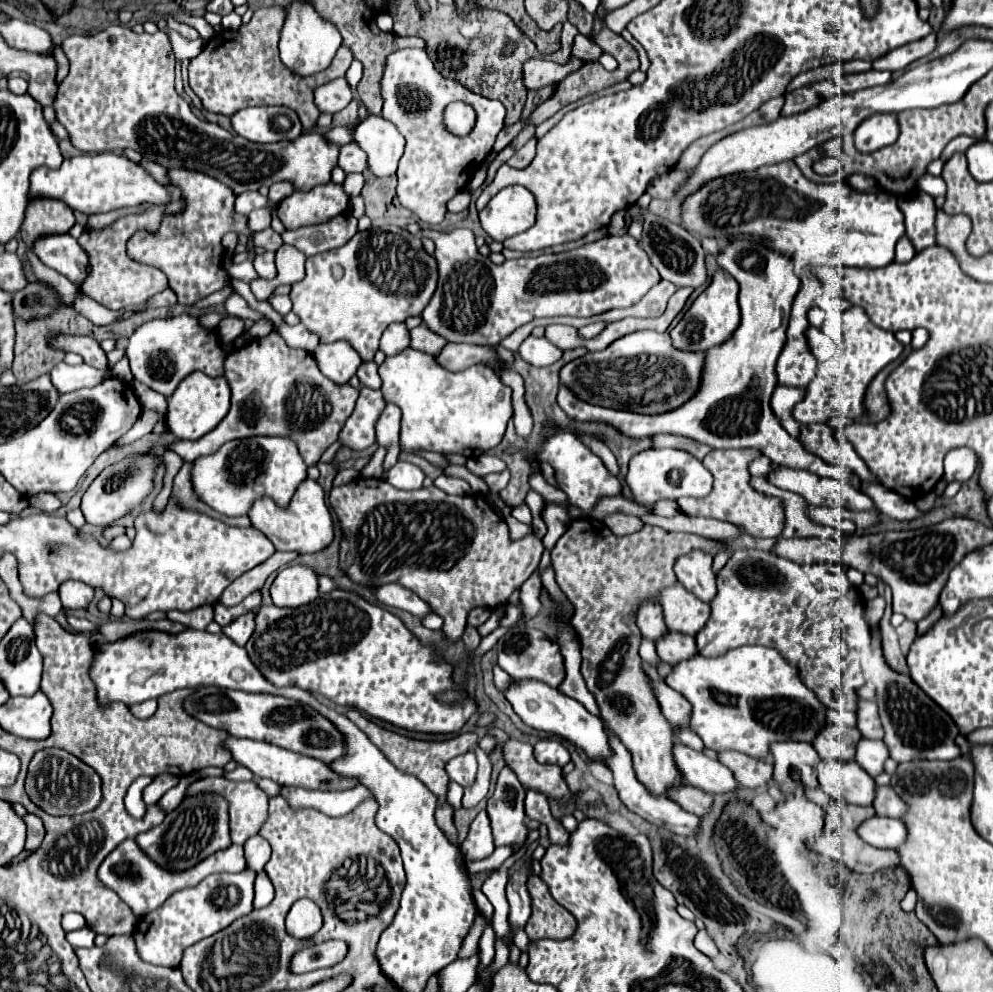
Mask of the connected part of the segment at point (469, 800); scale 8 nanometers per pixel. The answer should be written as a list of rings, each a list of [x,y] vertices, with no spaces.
[[[477,747],[475,753],[477,753],[477,761],[479,761],[479,771],[477,771],[477,777],[475,777],[473,785],[465,787],[463,807],[479,805],[487,797],[489,785],[491,785],[491,759],[481,747]]]

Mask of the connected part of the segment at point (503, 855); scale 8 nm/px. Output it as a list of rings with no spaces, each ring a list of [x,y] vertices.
[[[497,847],[487,859],[479,859],[479,861],[471,861],[467,863],[467,871],[477,875],[477,873],[485,873],[485,871],[495,871],[499,869],[505,859],[511,855],[511,849],[509,847]]]

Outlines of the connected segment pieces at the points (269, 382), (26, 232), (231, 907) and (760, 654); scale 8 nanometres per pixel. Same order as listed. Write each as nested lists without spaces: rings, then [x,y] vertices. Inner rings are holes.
[[[277,331],[249,345],[235,349],[225,359],[225,379],[231,389],[231,409],[227,417],[201,441],[171,441],[149,449],[149,453],[163,463],[165,451],[175,451],[185,461],[215,453],[223,443],[245,439],[251,435],[281,435],[291,437],[299,445],[299,453],[307,465],[315,465],[325,449],[333,445],[343,429],[347,417],[355,409],[359,389],[351,385],[335,385],[317,367],[311,353],[291,349]]]
[[[29,201],[27,213],[21,225],[21,239],[33,245],[33,241],[47,233],[67,233],[75,223],[73,211],[61,201]]]
[[[245,869],[241,873],[219,873],[205,877],[199,885],[175,891],[159,909],[143,915],[135,925],[135,947],[139,957],[151,965],[179,967],[183,951],[229,927],[235,919],[253,911],[253,881],[255,871]]]
[[[739,647],[723,655],[725,657],[703,657],[697,653],[689,661],[675,663],[665,677],[665,683],[691,703],[691,729],[703,739],[705,747],[713,751],[731,749],[767,761],[771,757],[769,745],[773,741],[813,741],[827,723],[825,705],[821,705],[815,693],[801,683],[795,669],[779,655],[779,651],[769,647]]]

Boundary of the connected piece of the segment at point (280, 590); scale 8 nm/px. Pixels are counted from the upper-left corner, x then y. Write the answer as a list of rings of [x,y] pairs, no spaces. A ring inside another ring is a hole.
[[[305,565],[283,569],[271,585],[271,597],[277,607],[301,607],[319,597],[317,573]]]

